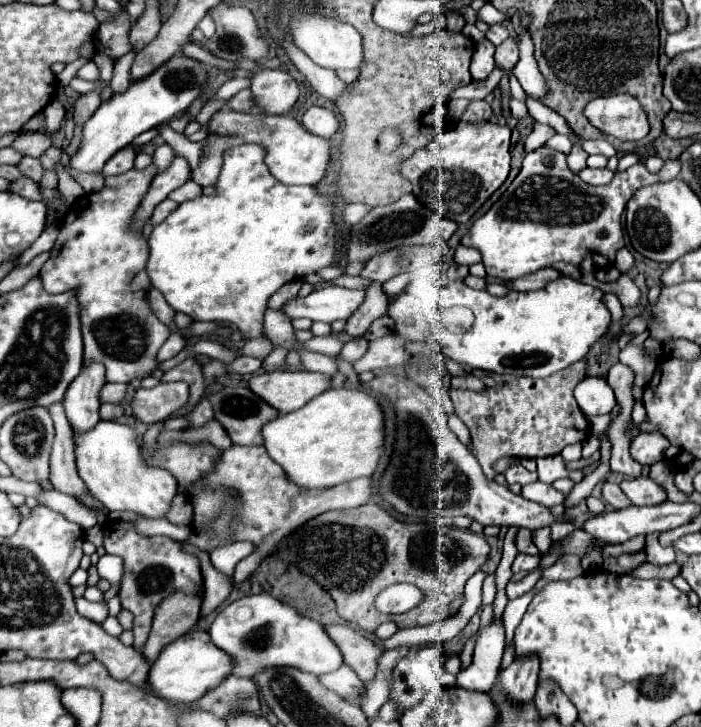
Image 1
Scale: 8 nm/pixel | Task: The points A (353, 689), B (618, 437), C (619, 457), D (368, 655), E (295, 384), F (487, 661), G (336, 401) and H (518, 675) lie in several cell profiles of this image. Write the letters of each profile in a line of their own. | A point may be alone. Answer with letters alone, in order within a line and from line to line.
A
B C
D
E
F
G
H

